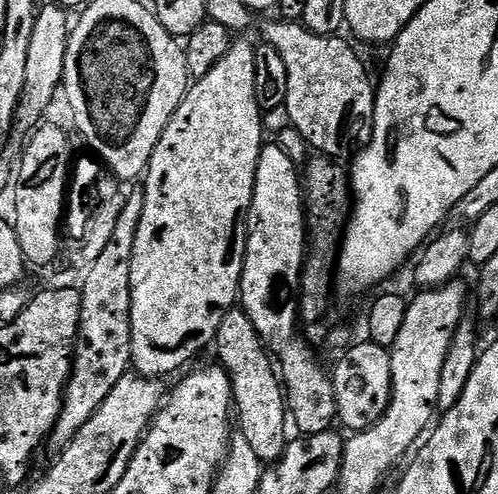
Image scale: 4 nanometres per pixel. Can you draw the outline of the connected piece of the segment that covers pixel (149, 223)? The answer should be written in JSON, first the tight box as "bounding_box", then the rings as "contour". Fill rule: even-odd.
{"bounding_box":[131,41,263,379],"contour":[[[234,41],[230,45],[227,56],[207,72],[207,76],[196,79],[190,85],[184,100],[171,116],[159,144],[149,161],[149,168],[143,175],[145,187],[145,203],[143,204],[143,220],[139,220],[139,232],[135,232],[135,248],[131,256],[131,348],[133,349],[132,369],[142,378],[164,379],[164,374],[173,374],[180,366],[185,366],[205,345],[212,343],[219,326],[227,312],[236,307],[241,292],[241,273],[245,259],[245,231],[253,189],[255,188],[255,168],[259,164],[259,156],[263,139],[261,139],[261,118],[263,111],[259,108],[255,96],[255,68],[257,52],[254,43]]]}

